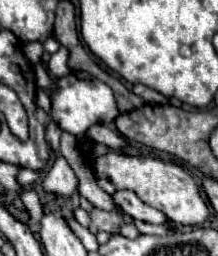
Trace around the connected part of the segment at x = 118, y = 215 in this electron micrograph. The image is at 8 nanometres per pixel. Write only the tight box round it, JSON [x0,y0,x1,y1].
[89,206,133,234]

